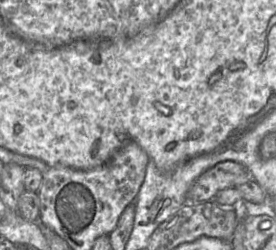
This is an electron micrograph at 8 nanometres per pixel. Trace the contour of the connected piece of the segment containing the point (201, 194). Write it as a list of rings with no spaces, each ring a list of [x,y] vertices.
[[[233,162],[218,163],[201,174],[187,192],[187,203],[211,201],[219,192],[253,178],[249,167]]]

